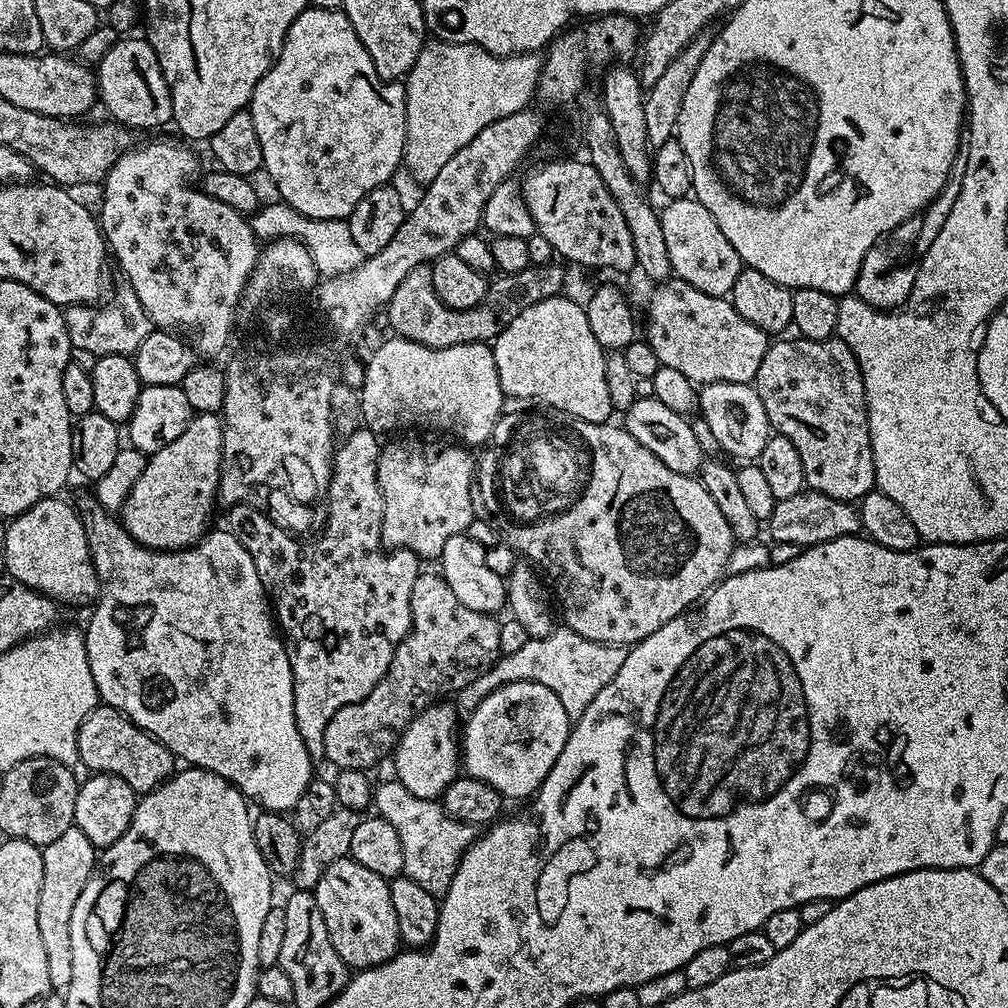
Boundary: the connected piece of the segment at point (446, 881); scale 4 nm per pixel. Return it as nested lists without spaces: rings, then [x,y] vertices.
[[[395,778],[373,789],[373,807],[381,819],[394,826],[402,841],[403,875],[432,895],[442,896],[447,892],[461,857],[478,835],[477,827],[450,818],[441,803],[418,798]]]

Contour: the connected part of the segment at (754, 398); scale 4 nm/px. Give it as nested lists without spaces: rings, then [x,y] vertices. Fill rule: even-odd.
[[[714,382],[699,389],[698,412],[704,415],[704,424],[720,448],[725,448],[740,460],[759,461],[768,437],[773,435],[772,423],[768,421],[766,406],[752,384]]]

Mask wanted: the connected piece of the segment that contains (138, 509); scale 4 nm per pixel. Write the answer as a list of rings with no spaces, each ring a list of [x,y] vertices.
[[[197,412],[192,421],[162,450],[151,453],[146,462],[146,470],[134,482],[134,490],[119,509],[118,519],[124,528],[142,546],[159,552],[176,552],[180,548],[191,548],[201,536],[209,531],[212,507],[217,507],[220,490],[220,463],[224,453],[224,422],[217,413]]]

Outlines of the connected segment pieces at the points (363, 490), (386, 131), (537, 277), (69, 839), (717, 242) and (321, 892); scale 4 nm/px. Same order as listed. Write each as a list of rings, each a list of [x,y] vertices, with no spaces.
[[[360,426],[356,431],[345,435],[344,445],[335,449],[332,458],[332,477],[326,497],[326,519],[322,525],[322,531],[309,544],[303,544],[303,539],[297,538],[285,528],[279,528],[269,516],[264,515],[259,508],[251,508],[248,504],[233,504],[227,509],[228,524],[226,530],[246,546],[246,550],[254,558],[254,566],[258,566],[258,578],[262,582],[265,593],[270,597],[274,605],[274,616],[278,621],[279,631],[286,641],[290,666],[292,667],[292,680],[294,682],[294,718],[298,726],[298,734],[302,734],[302,742],[306,744],[306,750],[313,758],[324,756],[324,739],[326,738],[326,726],[342,706],[350,706],[354,702],[362,702],[374,686],[388,673],[390,662],[394,658],[394,650],[401,644],[408,631],[412,628],[412,611],[410,610],[410,590],[414,590],[414,582],[422,571],[422,561],[410,550],[405,548],[393,548],[386,550],[382,543],[382,490],[378,486],[378,458],[382,447],[382,440],[377,433],[370,431],[367,426]]]
[[[309,6],[304,9],[298,18],[290,26],[290,30],[284,39],[284,45],[280,47],[280,53],[276,55],[268,72],[258,82],[258,86],[252,95],[250,111],[254,118],[254,130],[258,130],[258,142],[262,142],[262,158],[264,159],[263,171],[268,172],[272,184],[281,201],[306,214],[310,218],[322,218],[323,220],[347,220],[348,216],[370,194],[370,190],[385,187],[388,180],[396,171],[401,171],[404,159],[404,143],[406,142],[406,98],[404,97],[403,83],[394,80],[384,80],[378,70],[374,70],[374,62],[362,46],[362,38],[354,34],[354,26],[350,26],[350,18],[339,7],[315,8]]]
[[[556,262],[542,265],[529,263],[527,268],[517,272],[505,272],[497,275],[497,280],[493,279],[489,283],[482,303],[466,310],[451,308],[441,302],[432,285],[431,267],[419,264],[414,266],[414,270],[410,270],[410,274],[406,274],[406,278],[402,278],[398,290],[394,290],[390,302],[386,305],[388,324],[393,328],[391,331],[395,335],[431,348],[449,348],[463,344],[488,344],[495,341],[496,337],[502,334],[502,330],[506,330],[506,326],[510,326],[510,322],[514,322],[514,318],[518,318],[518,314],[522,314],[522,310],[530,310],[530,306],[538,306],[538,302],[546,302],[546,298],[554,298],[565,291],[564,272],[557,264]]]
[[[78,827],[66,830],[54,842],[43,845],[42,894],[38,894],[38,931],[46,949],[46,963],[53,989],[66,990],[74,978],[74,954],[70,950],[70,918],[78,903],[78,894],[92,877],[98,863],[96,845]]]
[[[695,198],[668,200],[665,205],[659,218],[672,272],[706,294],[727,297],[738,278],[742,261],[726,234],[722,234],[722,226],[714,222],[714,214]]]
[[[351,858],[326,866],[326,874],[322,874],[322,878],[316,883],[314,895],[318,902],[318,910],[322,910],[322,918],[326,918],[326,930],[330,930],[330,942],[334,942],[334,950],[338,950],[342,962],[347,964],[349,969],[373,968],[401,951],[398,917],[394,915],[394,902],[390,902],[388,886],[389,881],[374,874],[374,870],[366,870],[366,866]]]

